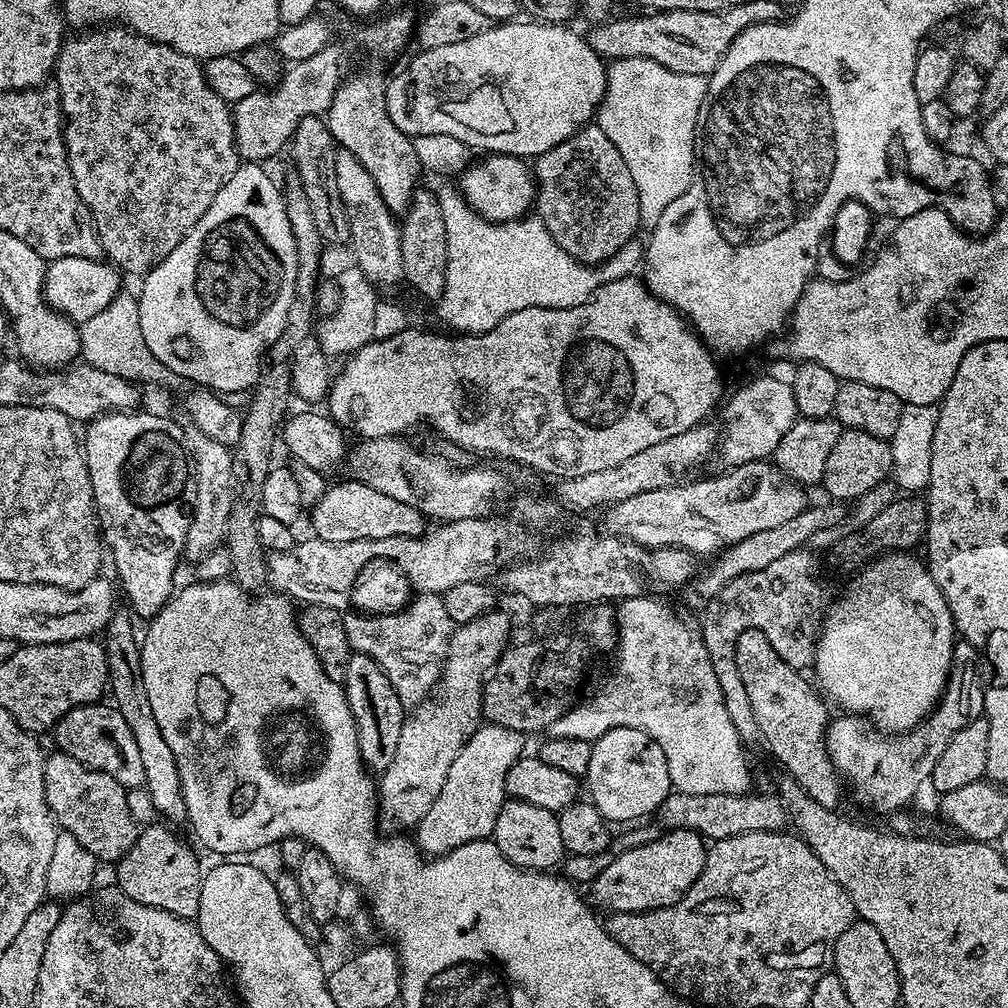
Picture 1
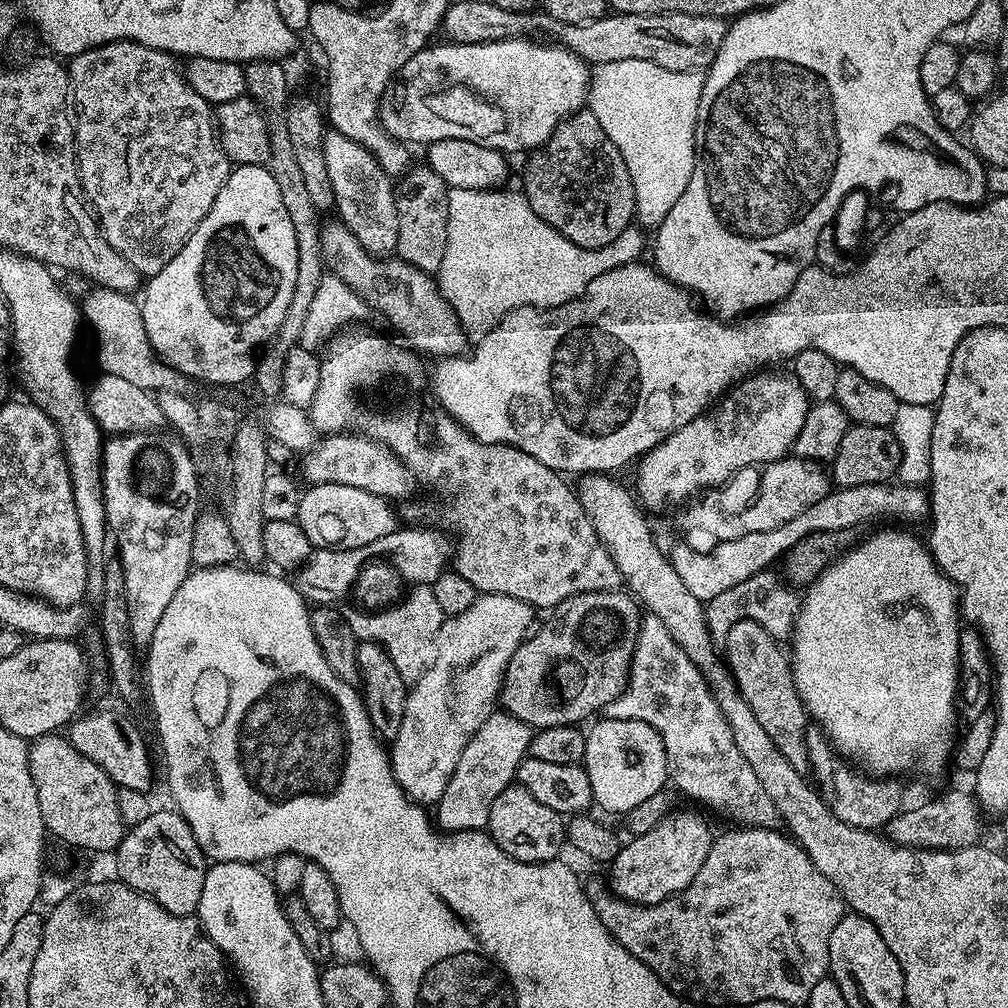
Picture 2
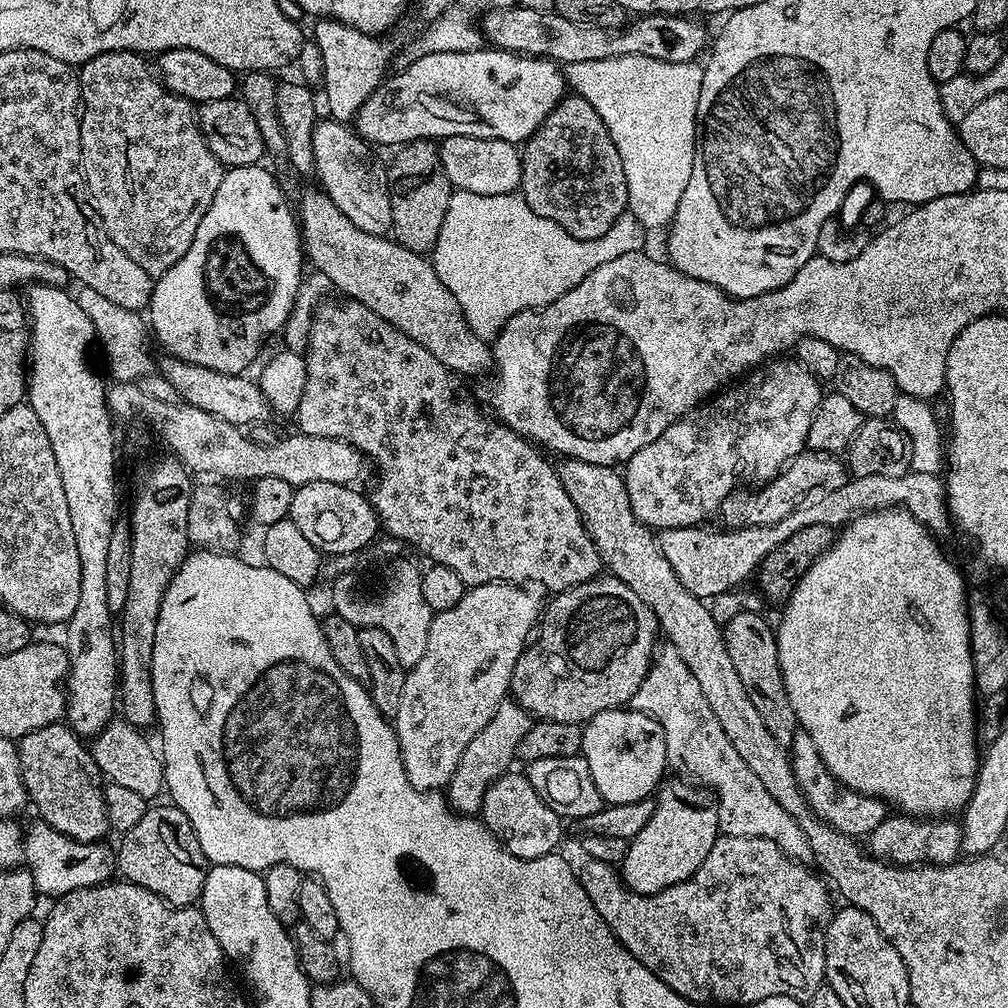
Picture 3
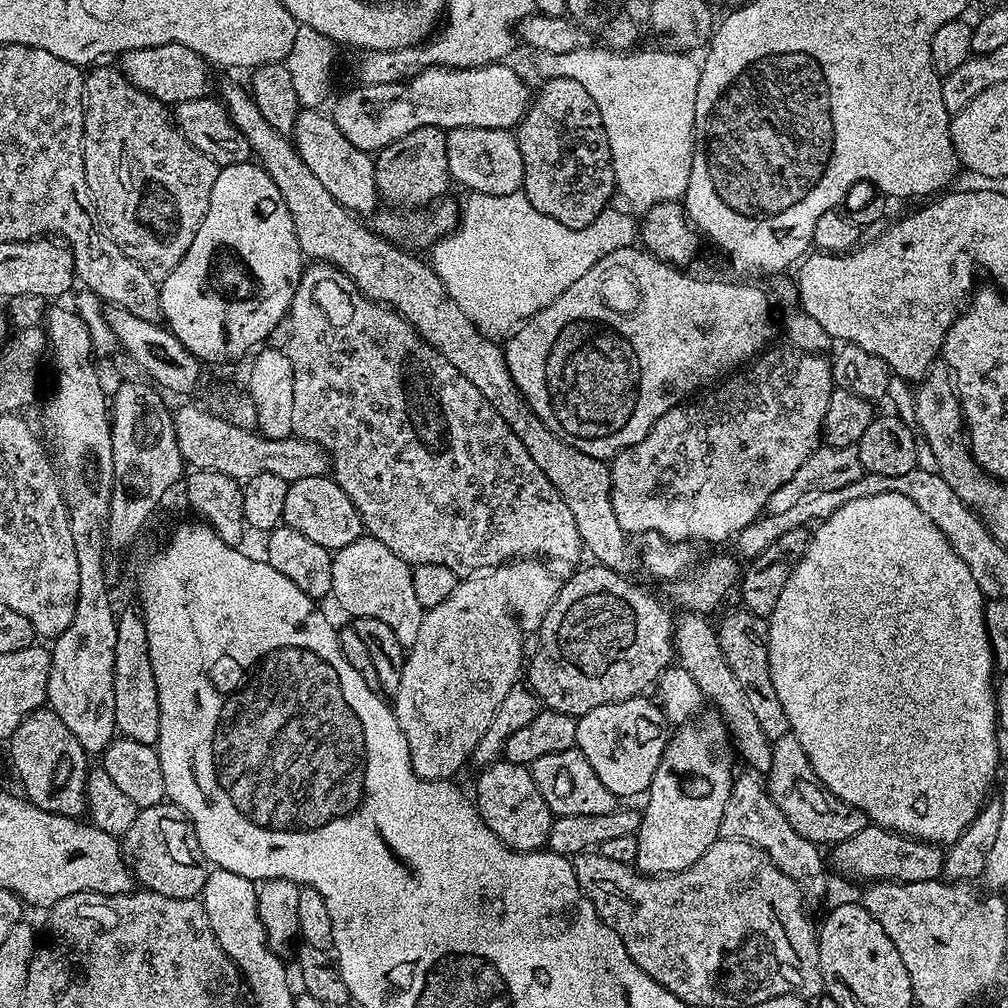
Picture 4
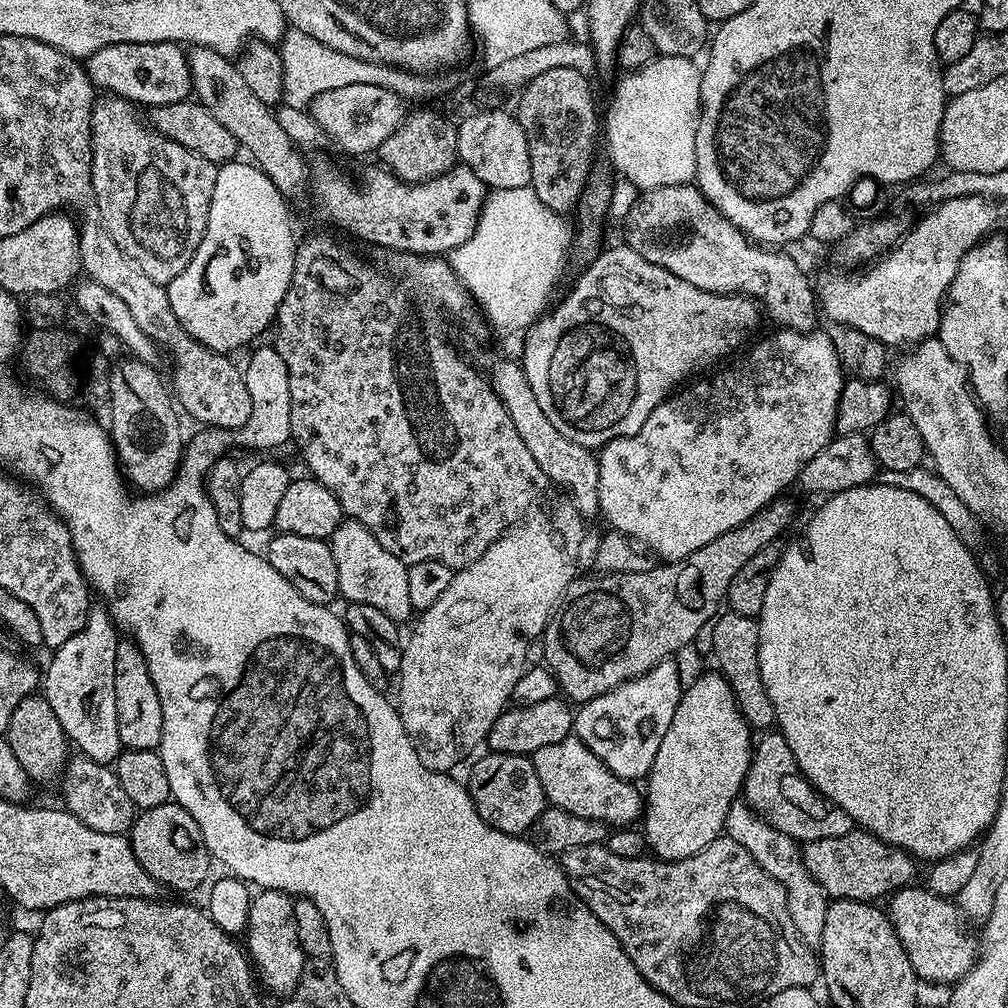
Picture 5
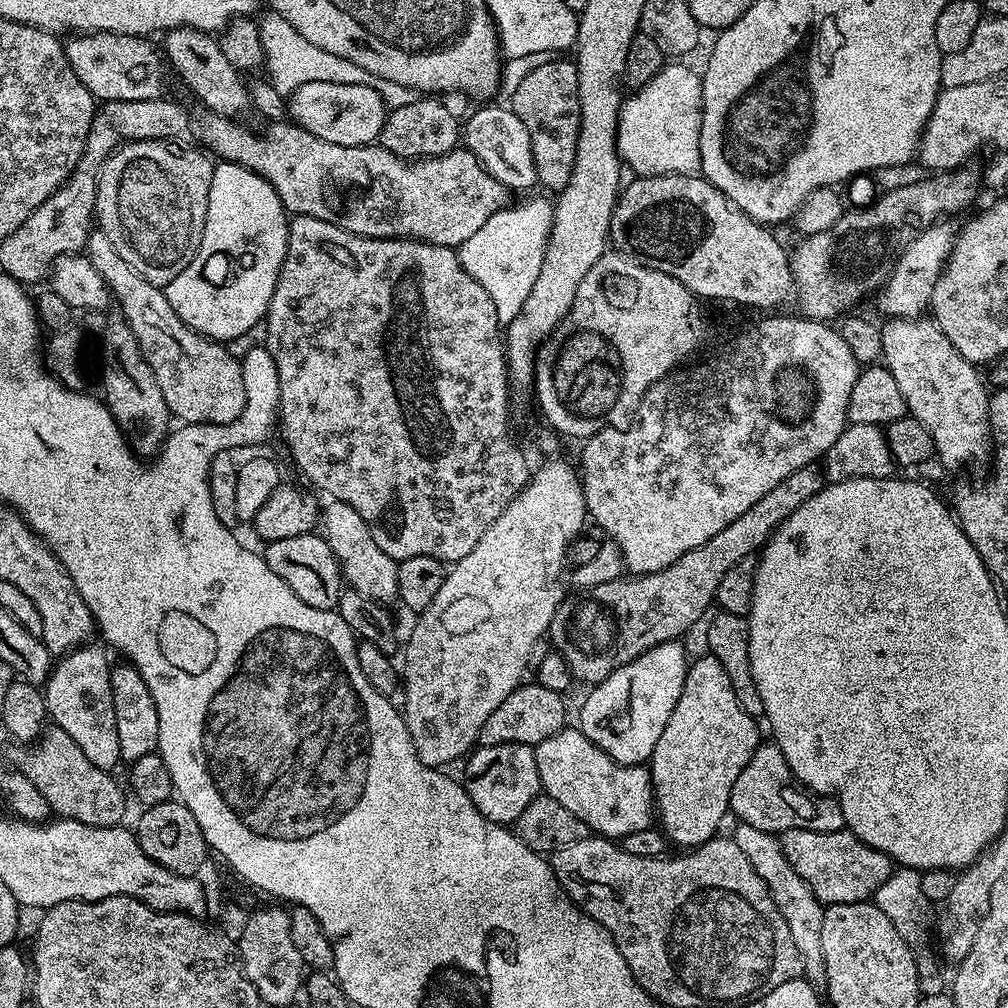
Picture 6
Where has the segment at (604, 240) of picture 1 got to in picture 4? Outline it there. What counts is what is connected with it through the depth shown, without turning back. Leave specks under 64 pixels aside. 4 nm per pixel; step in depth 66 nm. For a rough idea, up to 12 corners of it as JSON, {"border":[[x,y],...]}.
{"border":[[553,76],[514,132],[530,206],[585,228],[618,192],[598,102]]}

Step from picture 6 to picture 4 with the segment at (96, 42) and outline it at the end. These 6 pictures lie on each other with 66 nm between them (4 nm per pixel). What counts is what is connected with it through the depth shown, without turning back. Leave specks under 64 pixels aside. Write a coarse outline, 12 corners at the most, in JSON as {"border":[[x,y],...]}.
{"border":[[190,46],[130,50],[118,67],[166,106],[209,95]]}

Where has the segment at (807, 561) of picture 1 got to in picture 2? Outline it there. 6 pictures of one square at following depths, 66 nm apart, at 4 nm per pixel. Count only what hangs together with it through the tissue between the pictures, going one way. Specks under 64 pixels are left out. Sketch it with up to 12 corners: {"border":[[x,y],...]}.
{"border":[[765,570],[705,603],[722,642],[730,626],[758,622],[791,637],[802,600],[783,575]]}

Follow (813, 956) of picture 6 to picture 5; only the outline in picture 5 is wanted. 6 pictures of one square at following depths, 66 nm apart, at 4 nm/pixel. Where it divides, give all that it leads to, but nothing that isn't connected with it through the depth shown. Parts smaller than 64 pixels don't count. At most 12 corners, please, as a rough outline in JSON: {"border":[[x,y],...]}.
{"border":[[746,802],[724,832],[785,888],[796,933],[819,949],[830,897],[801,845]]}

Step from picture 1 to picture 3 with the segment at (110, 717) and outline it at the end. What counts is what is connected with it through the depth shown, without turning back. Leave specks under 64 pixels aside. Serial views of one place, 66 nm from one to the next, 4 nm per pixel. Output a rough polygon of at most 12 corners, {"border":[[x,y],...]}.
{"border":[[113,718],[90,744],[100,775],[155,801],[161,753]]}

